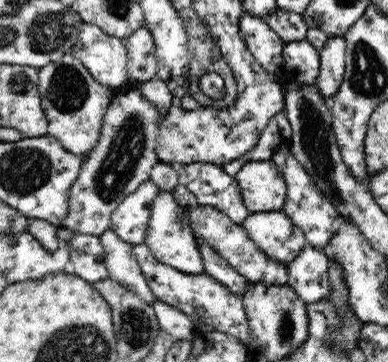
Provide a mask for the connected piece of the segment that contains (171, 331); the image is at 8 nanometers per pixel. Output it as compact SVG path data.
M155 300L151 304L162 333L173 336L177 340L191 340L197 333L195 323L187 314L179 309Z

